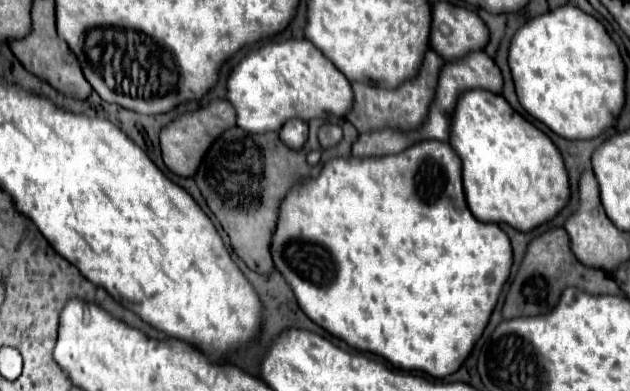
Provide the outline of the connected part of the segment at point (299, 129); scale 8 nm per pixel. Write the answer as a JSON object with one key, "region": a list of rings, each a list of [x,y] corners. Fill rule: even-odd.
{"region":[[[290,119],[284,123],[280,129],[280,139],[290,147],[290,149],[302,149],[306,139],[308,139],[308,123],[302,119]]]}

